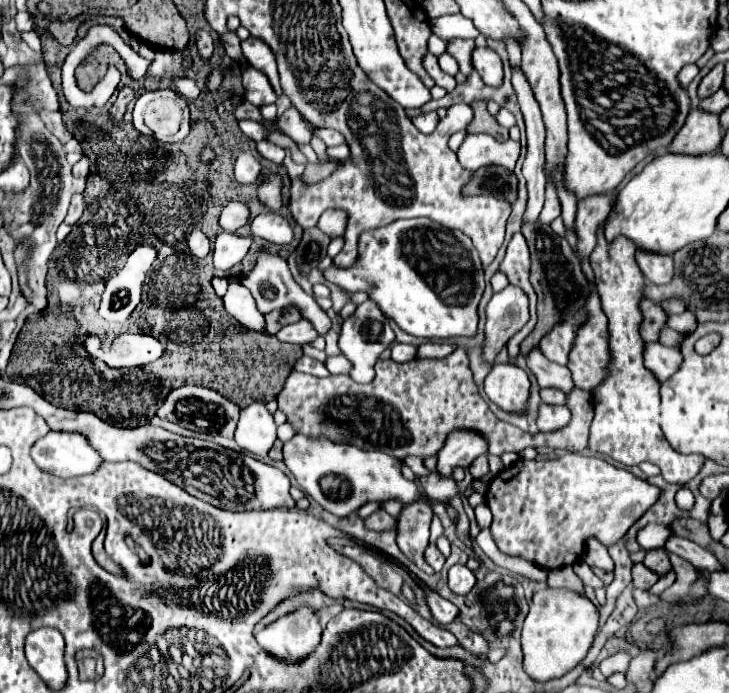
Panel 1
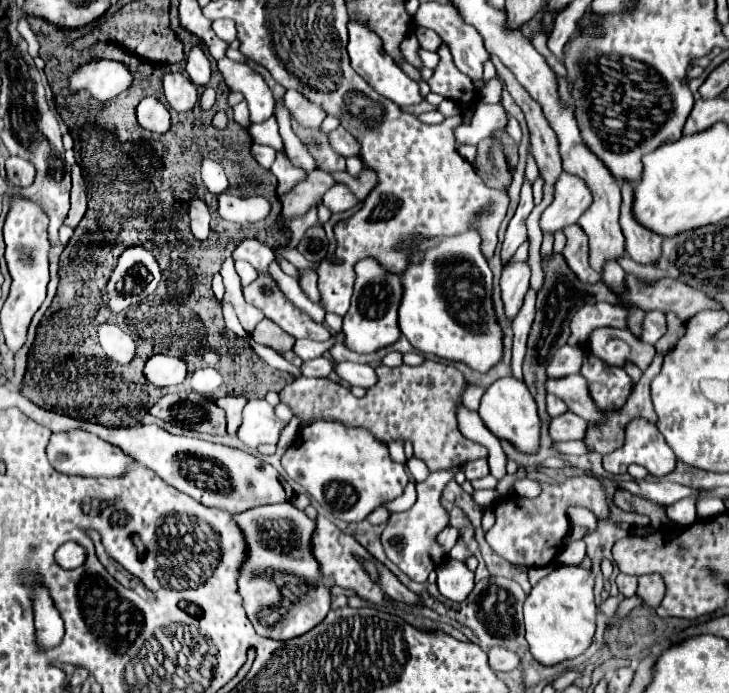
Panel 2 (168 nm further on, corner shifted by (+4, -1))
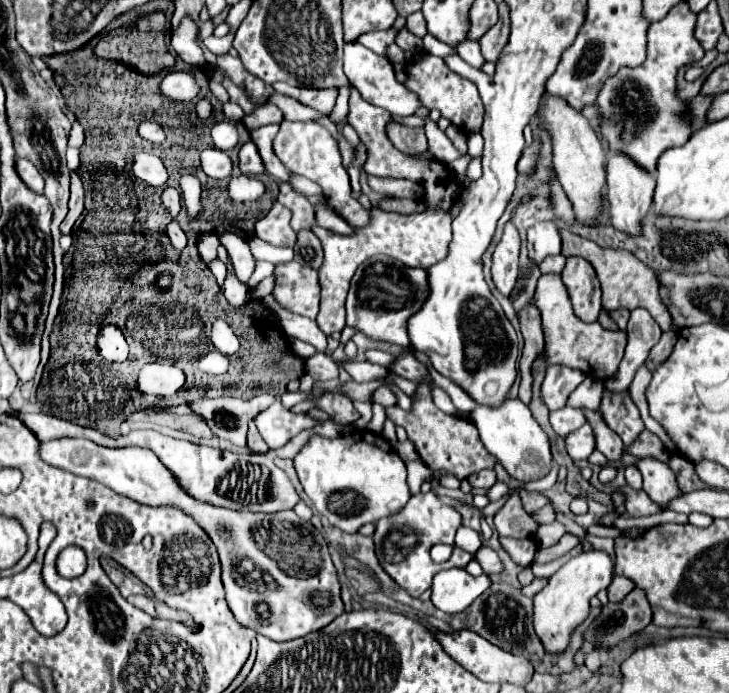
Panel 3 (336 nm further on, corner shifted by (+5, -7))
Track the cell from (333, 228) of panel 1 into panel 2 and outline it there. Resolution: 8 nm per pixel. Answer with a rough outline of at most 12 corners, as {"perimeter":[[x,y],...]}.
{"perimeter":[[342,183],[326,195],[324,205],[332,213],[356,207],[358,199]]}

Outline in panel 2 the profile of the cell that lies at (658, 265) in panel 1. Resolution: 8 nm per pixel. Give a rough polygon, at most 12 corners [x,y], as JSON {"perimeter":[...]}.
{"perimeter":[[622,183],[620,225],[626,253],[640,265],[656,265],[662,239],[632,217],[632,185]]}

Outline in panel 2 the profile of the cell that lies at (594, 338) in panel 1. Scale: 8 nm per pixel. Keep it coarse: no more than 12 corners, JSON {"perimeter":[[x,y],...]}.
{"perimeter":[[584,353],[580,375],[600,409],[620,409],[632,393],[622,367]]}

